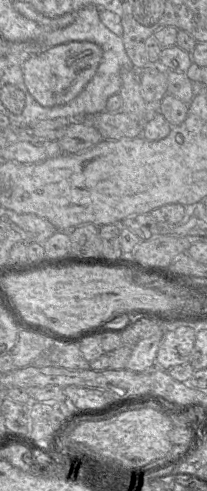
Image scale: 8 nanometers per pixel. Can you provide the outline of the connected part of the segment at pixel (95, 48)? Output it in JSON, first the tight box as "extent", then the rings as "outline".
{"extent":[22,41,102,107],"outline":[[[73,41],[46,48],[22,65],[25,86],[43,107],[65,105],[75,99],[93,78],[102,55],[101,47],[88,41]]]}

